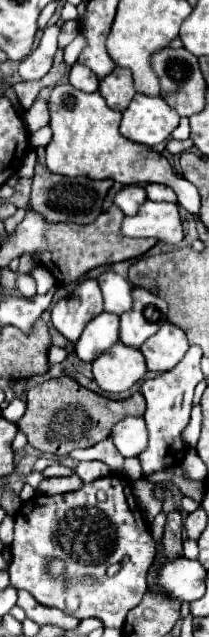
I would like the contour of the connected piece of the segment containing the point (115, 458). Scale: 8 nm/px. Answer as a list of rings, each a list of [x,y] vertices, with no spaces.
[[[106,438],[104,442],[96,444],[92,448],[86,448],[86,450],[74,450],[70,456],[76,462],[82,462],[82,460],[100,460],[100,462],[108,464],[112,472],[121,472],[125,460],[120,452],[114,448],[112,438]]]

